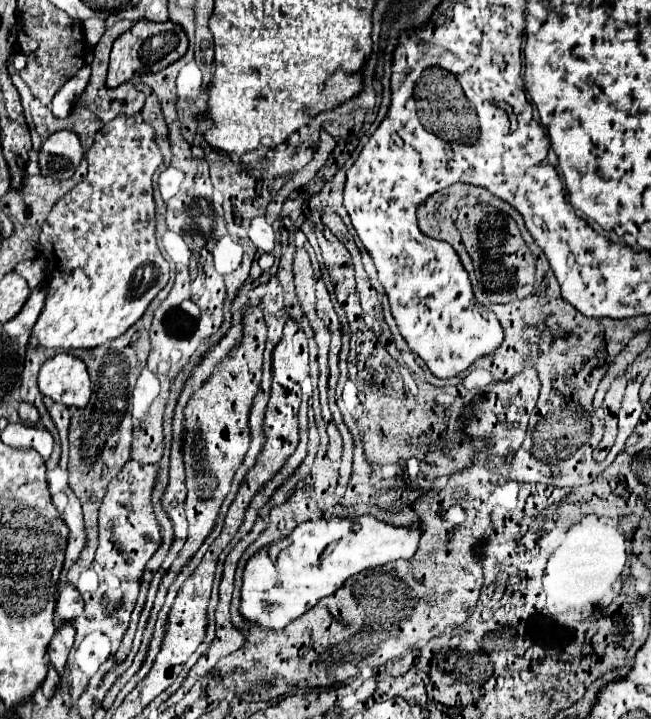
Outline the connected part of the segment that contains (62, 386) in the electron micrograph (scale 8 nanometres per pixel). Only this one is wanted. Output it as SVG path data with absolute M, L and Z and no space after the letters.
M69 352L49 358L39 370L39 390L67 408L85 408L91 398L91 380L85 362Z

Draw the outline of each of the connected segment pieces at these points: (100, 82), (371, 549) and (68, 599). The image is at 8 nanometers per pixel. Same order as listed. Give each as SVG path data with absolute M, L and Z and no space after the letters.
M119 20L119 22L115 22L115 24L103 34L103 38L99 40L99 44L95 46L95 60L93 60L93 64L91 64L93 74L91 74L89 86L87 86L85 94L81 96L81 100L77 102L75 110L69 114L69 118L71 118L71 130L79 136L81 146L83 146L85 152L87 152L89 146L93 144L95 134L97 134L109 120L113 120L117 114L129 114L129 116L133 116L133 114L137 114L137 112L143 108L145 96L143 96L131 82L125 82L125 84L121 84L121 86L117 86L117 88L105 88L105 76L107 76L107 64L109 64L111 46L113 46L115 38L119 38L119 36L121 36L123 32L127 32L129 28L131 28L131 22L129 22L129 20Z
M375 516L359 518L331 518L299 524L287 538L259 548L247 562L243 570L241 604L239 614L243 620L259 624L269 630L281 630L313 608L321 598L331 596L337 588L345 584L347 578L359 574L365 568L383 566L399 558L411 558L417 550L421 530L419 528L395 528L391 524L381 524Z
M65 584L57 600L57 614L61 620L75 620L83 612L83 598L73 584Z

